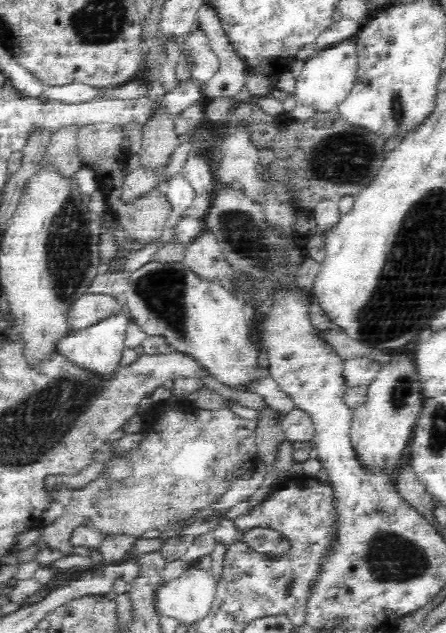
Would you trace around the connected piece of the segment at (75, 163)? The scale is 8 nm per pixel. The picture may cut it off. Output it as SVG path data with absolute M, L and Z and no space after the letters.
M71 125L71 127L61 127L54 131L49 148L43 157L43 161L55 163L60 167L64 177L71 177L79 171L81 162L77 156L77 135L80 125Z

